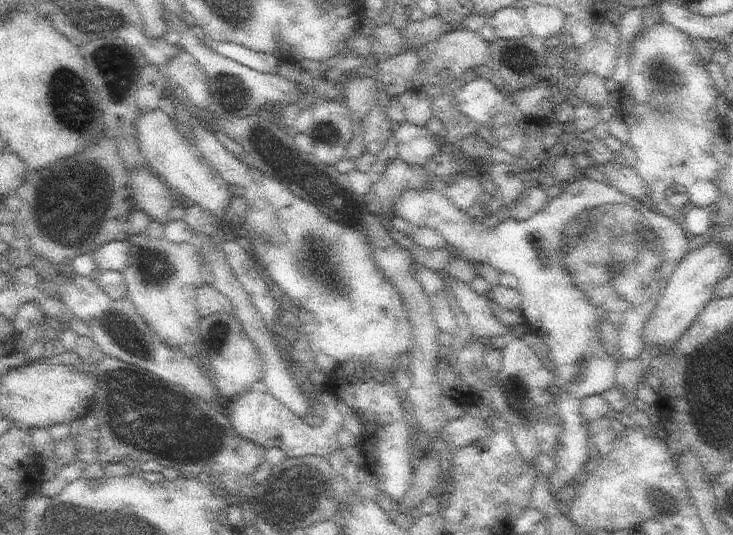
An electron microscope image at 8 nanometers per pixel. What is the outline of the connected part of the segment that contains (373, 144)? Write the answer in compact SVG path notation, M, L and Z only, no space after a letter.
M373 106L369 116L363 120L363 148L365 148L365 152L377 156L389 138L391 138L391 120L383 112L383 108Z

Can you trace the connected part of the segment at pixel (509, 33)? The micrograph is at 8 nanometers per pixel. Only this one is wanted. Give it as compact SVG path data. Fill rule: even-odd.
M501 8L489 18L489 26L495 32L495 38L501 40L521 40L529 32L525 12L519 8Z

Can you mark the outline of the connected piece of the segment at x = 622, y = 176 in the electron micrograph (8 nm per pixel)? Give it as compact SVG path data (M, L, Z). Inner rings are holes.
M621 160L619 162L611 162L611 164L605 164L605 172L603 176L607 178L605 182L609 186L615 186L619 192L639 200L639 202L647 202L645 196L647 196L647 188L645 188L645 182L641 180L641 176L637 174L637 170L633 166L627 166L623 164Z

